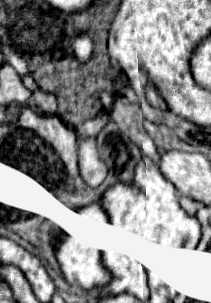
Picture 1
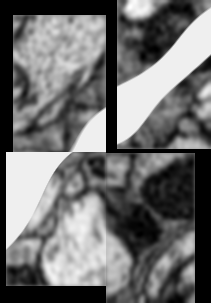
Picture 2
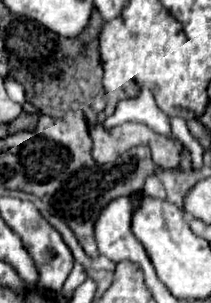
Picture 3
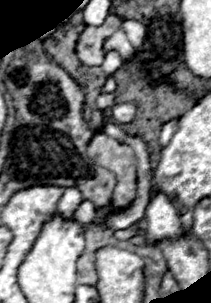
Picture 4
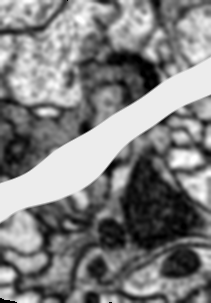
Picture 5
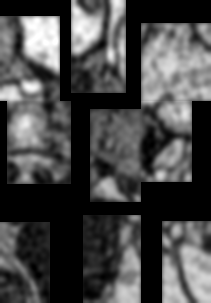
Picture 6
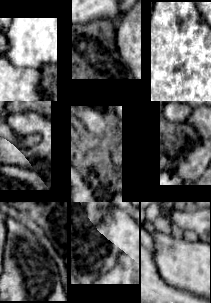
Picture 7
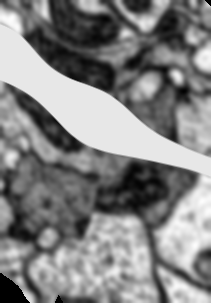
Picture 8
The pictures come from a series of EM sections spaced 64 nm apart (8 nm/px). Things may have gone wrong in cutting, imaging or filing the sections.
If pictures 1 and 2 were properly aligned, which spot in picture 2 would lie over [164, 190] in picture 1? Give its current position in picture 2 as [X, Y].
[66, 235]

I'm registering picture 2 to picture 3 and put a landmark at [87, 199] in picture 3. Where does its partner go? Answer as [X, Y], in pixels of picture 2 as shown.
[132, 236]

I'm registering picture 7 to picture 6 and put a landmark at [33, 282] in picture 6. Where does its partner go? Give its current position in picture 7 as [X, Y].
[62, 261]

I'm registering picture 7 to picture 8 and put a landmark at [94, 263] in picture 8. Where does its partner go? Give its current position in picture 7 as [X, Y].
[194, 72]

